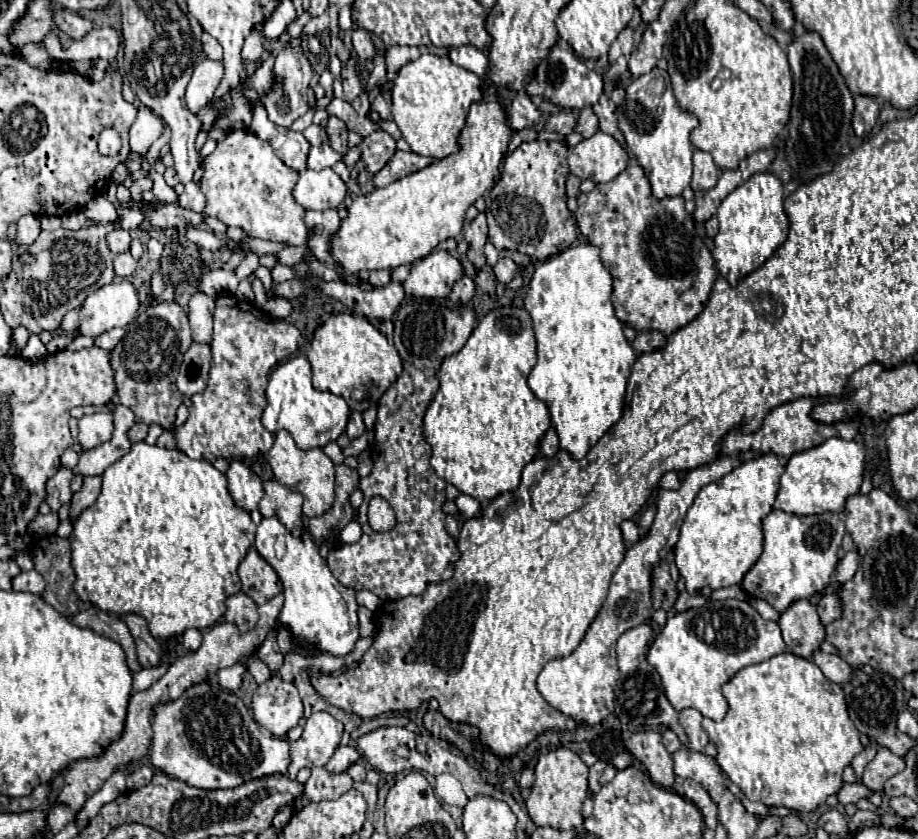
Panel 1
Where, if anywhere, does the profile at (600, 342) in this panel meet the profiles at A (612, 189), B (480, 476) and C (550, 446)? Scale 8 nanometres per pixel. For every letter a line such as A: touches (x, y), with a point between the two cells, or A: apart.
A: touches (611, 281)
B: touches (534, 365)
C: touches (557, 435)

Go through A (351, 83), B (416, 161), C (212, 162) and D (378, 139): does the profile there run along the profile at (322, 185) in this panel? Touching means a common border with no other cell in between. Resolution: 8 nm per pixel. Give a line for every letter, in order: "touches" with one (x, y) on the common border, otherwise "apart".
A: apart
B: apart
C: touches (294, 197)
D: apart

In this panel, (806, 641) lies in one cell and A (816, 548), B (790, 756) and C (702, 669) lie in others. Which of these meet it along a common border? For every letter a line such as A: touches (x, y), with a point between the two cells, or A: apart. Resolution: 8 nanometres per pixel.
A: touches (795, 600)
B: touches (798, 655)
C: touches (782, 636)

